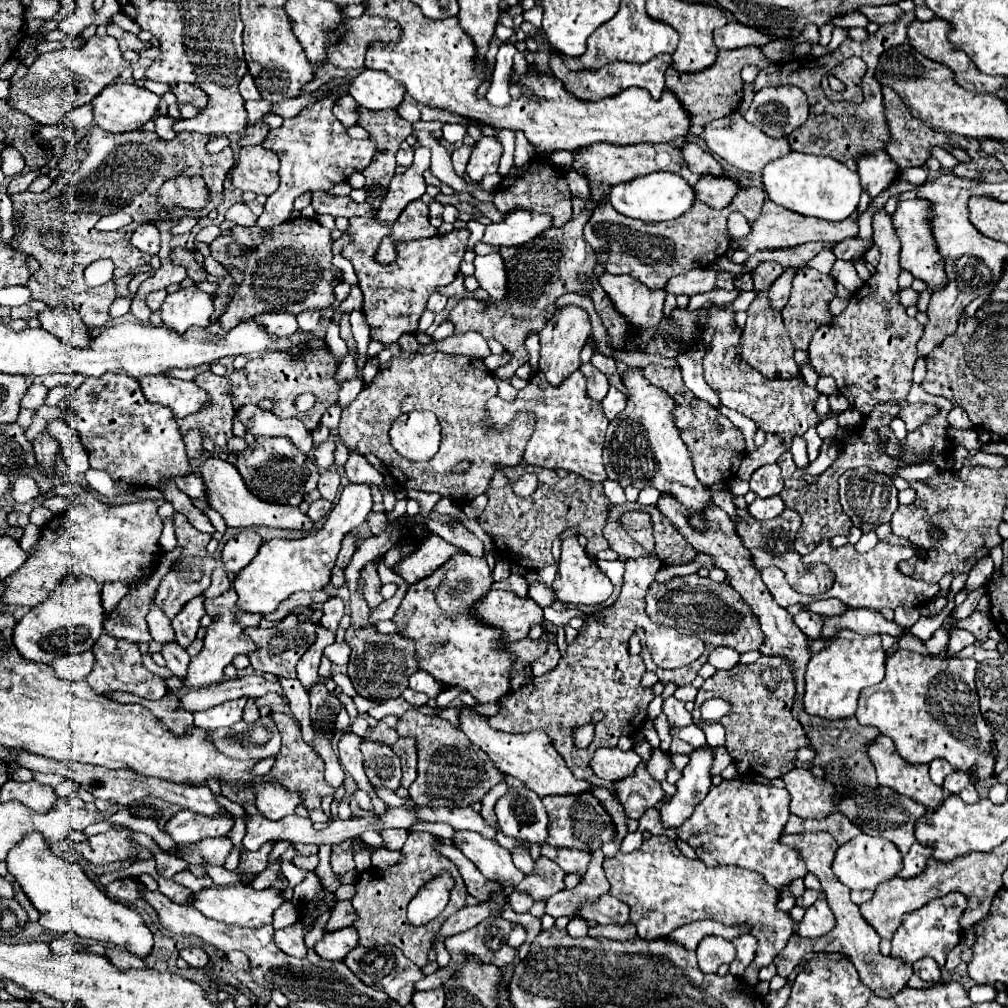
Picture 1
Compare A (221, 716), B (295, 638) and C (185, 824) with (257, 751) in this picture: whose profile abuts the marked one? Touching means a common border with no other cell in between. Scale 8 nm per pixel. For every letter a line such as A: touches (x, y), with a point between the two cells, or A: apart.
A: touches (226, 727)
B: apart
C: apart

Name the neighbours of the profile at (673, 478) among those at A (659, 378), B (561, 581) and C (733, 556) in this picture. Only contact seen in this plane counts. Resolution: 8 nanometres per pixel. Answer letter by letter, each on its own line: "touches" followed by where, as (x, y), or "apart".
A: touches (675, 426)
B: apart
C: touches (688, 510)

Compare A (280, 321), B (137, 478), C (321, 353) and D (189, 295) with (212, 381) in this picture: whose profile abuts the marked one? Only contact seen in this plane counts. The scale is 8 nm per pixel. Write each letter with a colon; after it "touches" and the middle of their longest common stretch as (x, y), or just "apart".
A: apart
B: touches (181, 437)
C: touches (230, 391)
D: apart

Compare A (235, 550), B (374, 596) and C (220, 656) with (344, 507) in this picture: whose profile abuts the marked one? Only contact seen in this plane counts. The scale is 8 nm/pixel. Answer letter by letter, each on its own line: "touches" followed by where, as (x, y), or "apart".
A: touches (252, 559)
B: apart
C: touches (241, 610)

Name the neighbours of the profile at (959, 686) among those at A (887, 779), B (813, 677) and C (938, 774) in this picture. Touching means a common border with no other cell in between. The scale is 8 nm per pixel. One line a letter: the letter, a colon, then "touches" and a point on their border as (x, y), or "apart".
A: touches (899, 754)
B: touches (870, 685)
C: touches (946, 762)

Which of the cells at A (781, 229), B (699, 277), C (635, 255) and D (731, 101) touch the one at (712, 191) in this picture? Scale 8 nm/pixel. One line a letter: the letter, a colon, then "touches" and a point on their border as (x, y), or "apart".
A: apart
B: apart
C: touches (717, 208)
D: apart

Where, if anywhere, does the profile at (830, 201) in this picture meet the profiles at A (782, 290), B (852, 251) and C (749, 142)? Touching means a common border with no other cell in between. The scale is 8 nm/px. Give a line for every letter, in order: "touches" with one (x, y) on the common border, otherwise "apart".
A: apart
B: apart
C: touches (774, 159)

